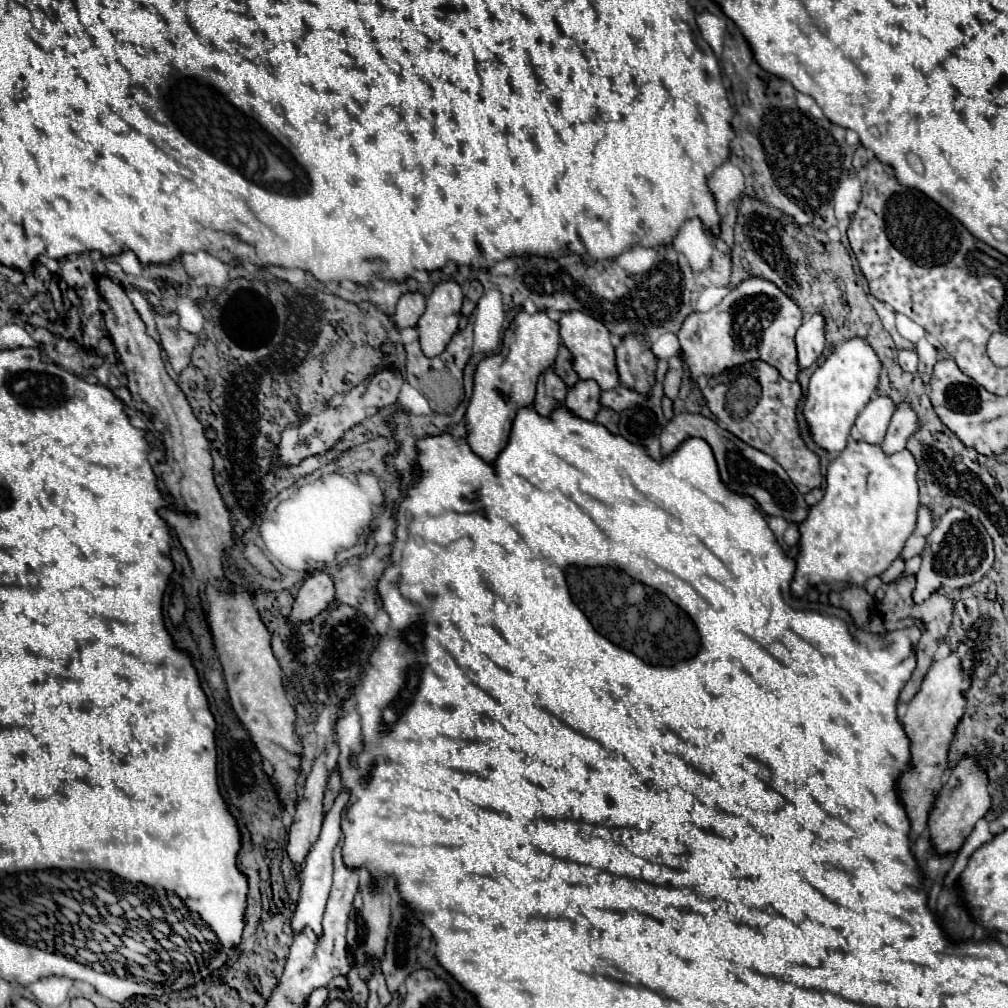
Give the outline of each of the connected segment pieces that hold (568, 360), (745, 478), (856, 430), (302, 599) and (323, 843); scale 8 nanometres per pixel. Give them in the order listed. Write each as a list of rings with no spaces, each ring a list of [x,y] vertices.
[[[560,345],[558,357],[556,357],[556,361],[554,361],[554,371],[564,379],[564,383],[566,383],[568,387],[572,387],[572,385],[578,381],[578,375],[576,375],[576,371],[574,371],[574,367],[572,367],[572,361],[574,361],[574,357],[572,357],[572,353],[566,349],[566,345]]]
[[[680,413],[680,415],[674,415],[664,425],[662,435],[660,435],[662,453],[664,455],[672,453],[688,437],[702,437],[714,451],[722,481],[732,491],[754,497],[766,515],[778,515],[778,517],[784,517],[786,521],[804,521],[806,519],[810,507],[806,505],[804,495],[796,489],[796,485],[790,481],[786,471],[770,455],[746,445],[736,435],[722,429],[716,421],[712,421],[700,413]]]
[[[878,395],[878,397],[870,399],[870,403],[864,407],[864,411],[858,415],[858,419],[852,427],[852,437],[856,441],[880,445],[884,441],[884,433],[888,429],[894,409],[896,407],[890,397]]]
[[[316,571],[298,589],[288,621],[292,621],[294,625],[308,623],[316,615],[320,615],[332,603],[332,599],[334,599],[334,583],[330,575],[326,575],[324,571]]]
[[[342,791],[340,797],[336,797],[332,809],[328,811],[328,815],[324,817],[324,825],[322,825],[322,833],[318,837],[318,841],[314,843],[312,851],[308,853],[306,861],[304,861],[304,869],[302,869],[302,887],[300,887],[300,901],[296,905],[296,913],[292,917],[292,929],[294,933],[300,933],[306,925],[314,929],[314,933],[322,933],[322,915],[326,909],[326,901],[328,901],[328,893],[332,887],[332,853],[334,847],[340,843],[342,839],[342,829],[340,829],[340,821],[342,821],[342,811],[348,803],[348,791]]]

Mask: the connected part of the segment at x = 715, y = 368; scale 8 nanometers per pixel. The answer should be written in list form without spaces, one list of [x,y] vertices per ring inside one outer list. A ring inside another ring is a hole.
[[[748,277],[748,281],[742,281],[738,287],[734,287],[714,309],[706,313],[690,313],[686,317],[682,329],[678,331],[682,357],[692,373],[692,379],[698,379],[700,375],[712,377],[722,373],[728,367],[762,359],[770,363],[772,367],[776,367],[784,379],[796,381],[798,359],[796,359],[794,335],[796,335],[796,329],[802,325],[802,319],[804,319],[802,309],[786,293],[782,293],[776,285],[772,285],[772,281],[764,281],[762,277]]]

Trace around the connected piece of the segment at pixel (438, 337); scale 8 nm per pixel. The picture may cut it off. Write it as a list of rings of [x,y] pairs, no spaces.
[[[440,281],[428,295],[426,311],[416,325],[420,347],[428,357],[440,355],[458,331],[462,299],[462,287],[456,281]]]

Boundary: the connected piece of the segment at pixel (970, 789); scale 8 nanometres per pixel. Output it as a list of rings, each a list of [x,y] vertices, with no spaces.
[[[966,753],[950,771],[950,777],[942,791],[938,793],[936,805],[930,813],[928,827],[934,843],[934,851],[946,855],[950,851],[960,851],[968,835],[972,833],[976,821],[986,815],[990,809],[990,791],[988,791],[988,773],[974,753]]]

